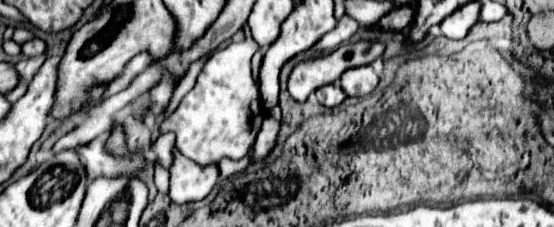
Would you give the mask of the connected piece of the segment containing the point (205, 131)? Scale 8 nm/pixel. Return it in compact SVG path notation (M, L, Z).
M247 22L242 29L245 34L243 42L231 42L207 60L193 90L181 100L177 110L163 120L159 128L159 136L173 132L177 136L175 148L201 166L219 164L223 158L245 158L255 146L257 134L261 130L261 126L253 126L253 116L259 116L261 124L267 116L261 102L261 90L251 74L251 58L259 46L251 38Z

